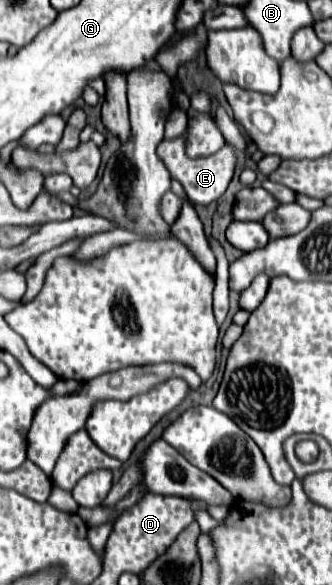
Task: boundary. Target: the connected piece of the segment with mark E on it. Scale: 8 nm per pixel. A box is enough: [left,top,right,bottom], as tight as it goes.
[158,134,236,206]

